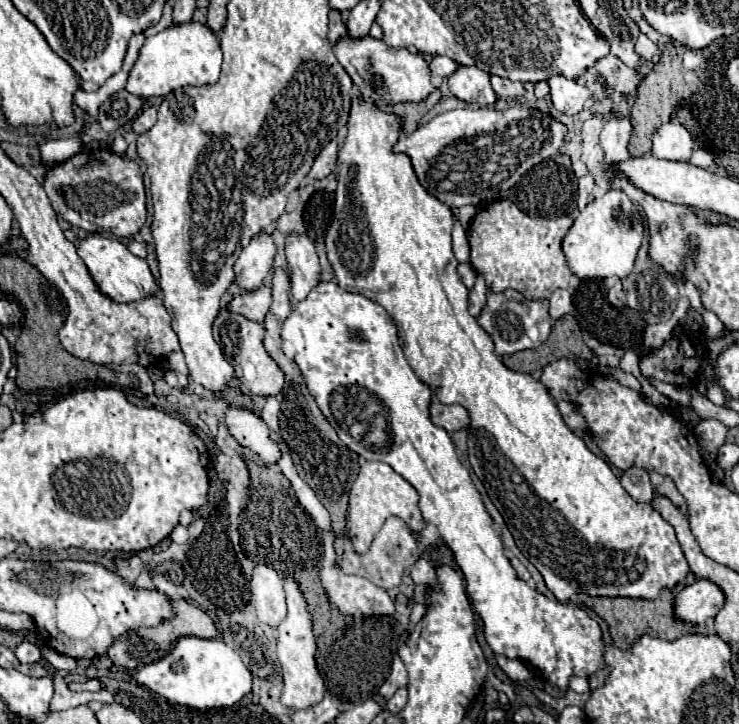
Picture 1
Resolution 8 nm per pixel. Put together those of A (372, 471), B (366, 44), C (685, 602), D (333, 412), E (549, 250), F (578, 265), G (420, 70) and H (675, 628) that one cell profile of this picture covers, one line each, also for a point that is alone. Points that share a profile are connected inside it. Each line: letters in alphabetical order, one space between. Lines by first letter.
A
B G
C
D
E
F
H

